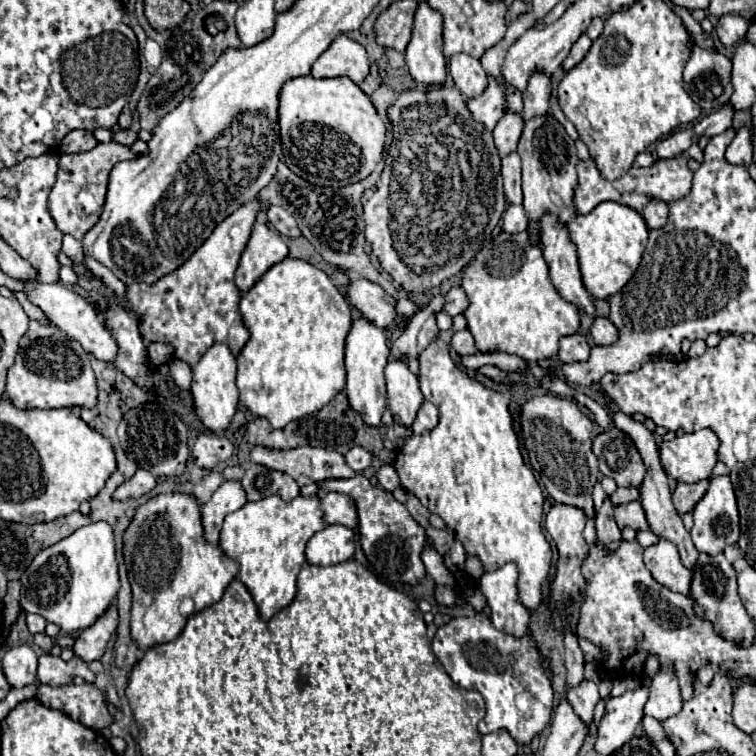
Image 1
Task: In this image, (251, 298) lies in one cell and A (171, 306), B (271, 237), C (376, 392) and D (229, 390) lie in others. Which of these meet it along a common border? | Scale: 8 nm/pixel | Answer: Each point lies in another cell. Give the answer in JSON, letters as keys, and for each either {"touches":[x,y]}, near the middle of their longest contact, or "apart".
{"A":{"touches":[244,325]},"B":{"touches":[264,274]},"C":{"touches":[343,354]},"D":{"touches":[235,380]}}

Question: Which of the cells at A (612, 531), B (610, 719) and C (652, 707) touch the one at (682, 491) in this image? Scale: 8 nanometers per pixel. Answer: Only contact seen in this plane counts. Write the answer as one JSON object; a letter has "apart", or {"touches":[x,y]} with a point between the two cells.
{"A":"apart","B":"apart","C":"apart"}

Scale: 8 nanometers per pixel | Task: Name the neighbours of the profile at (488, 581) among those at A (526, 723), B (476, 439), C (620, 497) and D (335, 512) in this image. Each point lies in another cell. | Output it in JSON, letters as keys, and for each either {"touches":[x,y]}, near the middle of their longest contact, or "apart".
{"A":{"touches":[508,632]},"B":{"touches":[516,582]},"C":"apart","D":"apart"}

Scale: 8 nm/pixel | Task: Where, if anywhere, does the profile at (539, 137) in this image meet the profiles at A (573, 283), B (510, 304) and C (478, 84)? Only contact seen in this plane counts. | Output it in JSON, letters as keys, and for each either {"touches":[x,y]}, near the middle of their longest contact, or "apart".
{"A":{"touches":[540,221]},"B":{"touches":[530,239]},"C":"apart"}

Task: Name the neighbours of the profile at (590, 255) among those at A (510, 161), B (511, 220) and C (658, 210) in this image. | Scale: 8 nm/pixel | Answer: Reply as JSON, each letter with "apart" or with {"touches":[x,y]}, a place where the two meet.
{"A":"apart","B":"apart","C":{"touches":[644,220]}}

